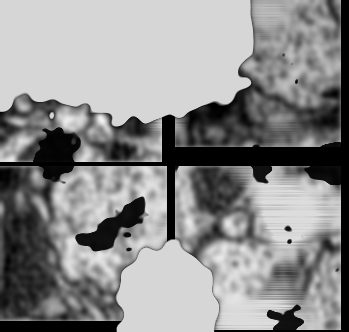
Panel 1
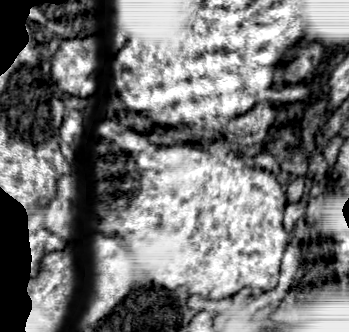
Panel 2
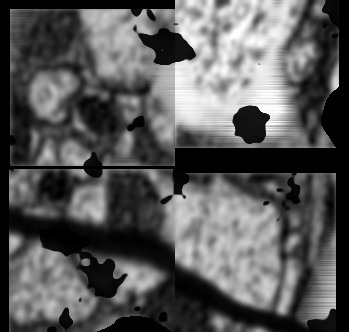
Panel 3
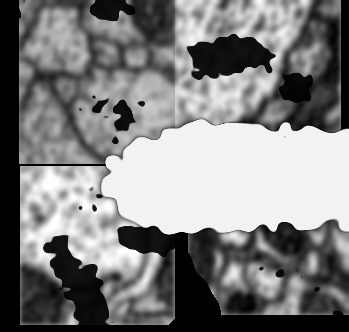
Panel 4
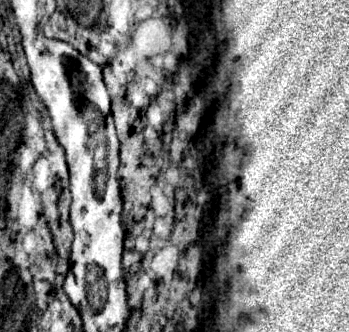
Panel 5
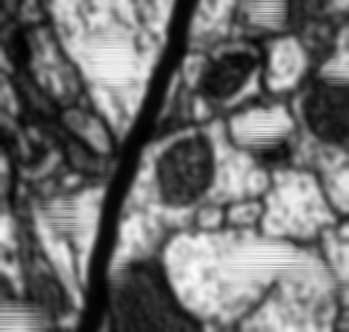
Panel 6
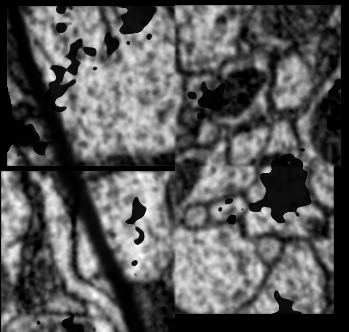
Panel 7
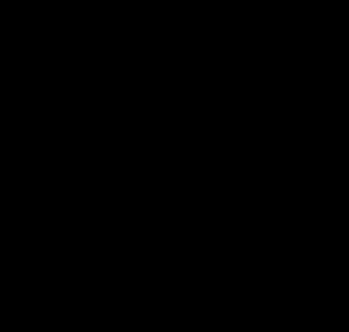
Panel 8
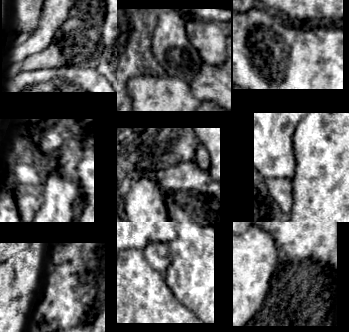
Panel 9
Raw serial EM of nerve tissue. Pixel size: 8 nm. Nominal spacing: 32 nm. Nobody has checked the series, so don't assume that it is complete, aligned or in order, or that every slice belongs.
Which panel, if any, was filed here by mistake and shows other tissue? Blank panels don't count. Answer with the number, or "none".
5

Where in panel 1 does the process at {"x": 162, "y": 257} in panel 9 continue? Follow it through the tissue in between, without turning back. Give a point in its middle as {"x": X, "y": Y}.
{"x": 310, "y": 249}

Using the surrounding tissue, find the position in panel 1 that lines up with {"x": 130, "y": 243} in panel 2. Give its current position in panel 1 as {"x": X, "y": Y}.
{"x": 194, "y": 246}

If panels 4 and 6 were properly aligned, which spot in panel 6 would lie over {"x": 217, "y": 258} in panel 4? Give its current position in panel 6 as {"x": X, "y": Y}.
{"x": 297, "y": 101}

